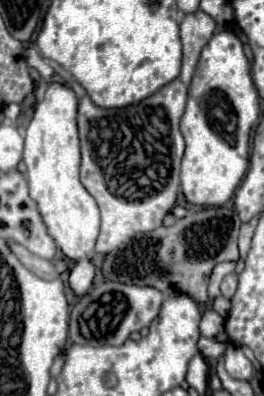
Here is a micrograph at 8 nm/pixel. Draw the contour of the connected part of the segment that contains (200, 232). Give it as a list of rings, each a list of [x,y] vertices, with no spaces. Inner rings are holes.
[[[206,207],[202,211],[190,211],[170,227],[158,227],[154,231],[134,235],[114,251],[110,251],[102,263],[102,275],[108,281],[134,283],[158,287],[162,293],[172,289],[188,293],[200,303],[206,303],[206,291],[210,271],[220,261],[238,261],[238,231],[240,219],[234,207]]]

